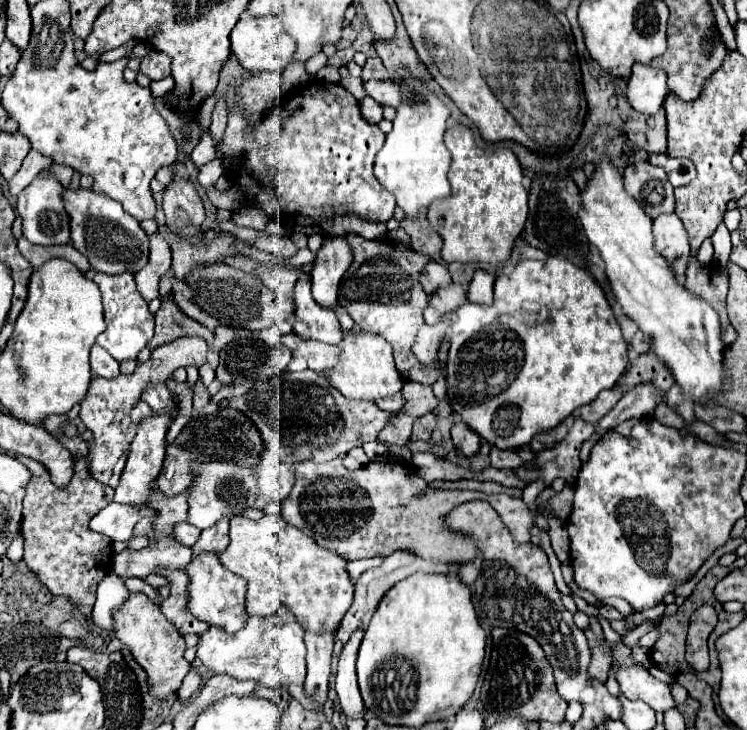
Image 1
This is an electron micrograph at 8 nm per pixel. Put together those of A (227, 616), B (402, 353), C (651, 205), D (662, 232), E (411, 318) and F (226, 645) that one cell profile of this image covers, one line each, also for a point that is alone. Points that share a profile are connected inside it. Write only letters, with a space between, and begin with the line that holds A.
A
B E
C
D
F

